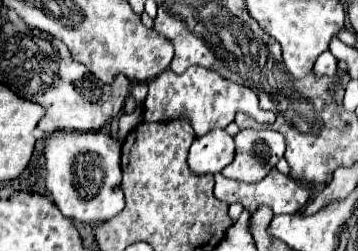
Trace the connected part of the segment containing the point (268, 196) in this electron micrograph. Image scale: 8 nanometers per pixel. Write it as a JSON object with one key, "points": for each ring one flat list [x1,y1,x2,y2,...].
{"points":[[272,169,262,181,258,183,240,183,240,181,232,181,232,179,226,179,222,173,214,175,216,177,216,189,214,189,214,195,224,201,224,203,240,203,244,205,248,211,254,213,254,209,262,207,262,205,268,205,274,215,284,215,284,213,298,213,300,209,304,209,304,205,310,201,310,197,314,195,314,189,304,185,304,183,298,183,296,179,292,179,290,175,282,175,278,169]]}

